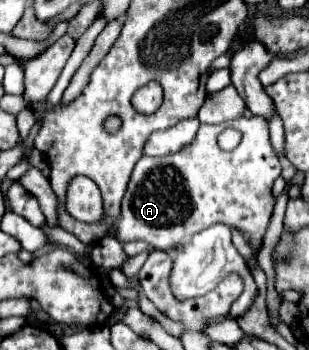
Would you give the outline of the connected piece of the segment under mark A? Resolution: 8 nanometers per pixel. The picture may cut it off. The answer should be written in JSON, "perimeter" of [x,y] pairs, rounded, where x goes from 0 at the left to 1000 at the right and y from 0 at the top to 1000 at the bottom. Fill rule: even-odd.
{"perimeter":[[[783,334],[712,357],[647,357],[634,397],[583,437],[544,449],[460,449],[440,466],[395,569],[375,683],[388,694],[460,683],[537,717],[686,637],[731,637],[738,649],[803,666],[809,700],[835,717],[893,580],[880,523],[900,500],[906,454],[874,414],[861,340]],[[731,363],[783,374],[783,403],[757,431],[718,431],[699,409],[706,380]]]}

